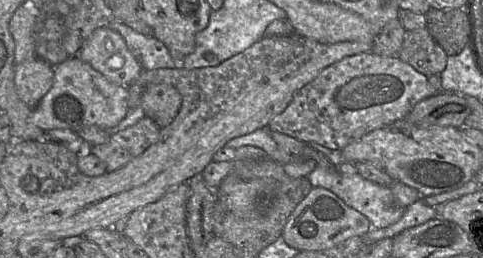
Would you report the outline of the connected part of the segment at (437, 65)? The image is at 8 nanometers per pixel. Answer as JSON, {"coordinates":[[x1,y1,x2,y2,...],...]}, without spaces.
{"coordinates":[[425,27,406,32,398,57,418,72,430,76,445,69,448,55]]}

